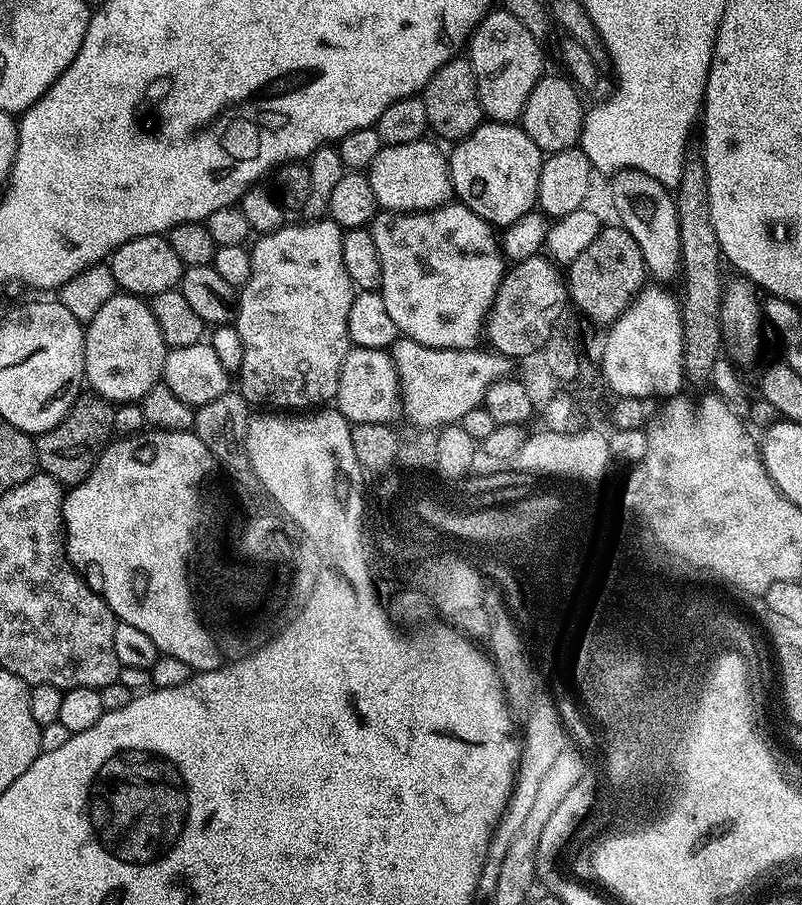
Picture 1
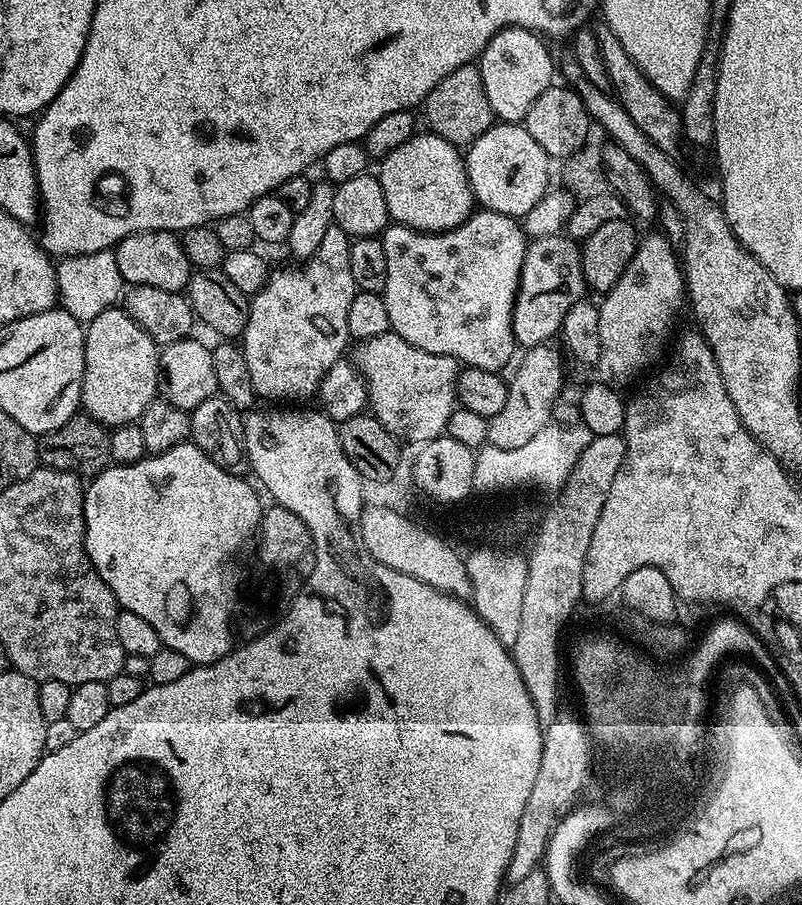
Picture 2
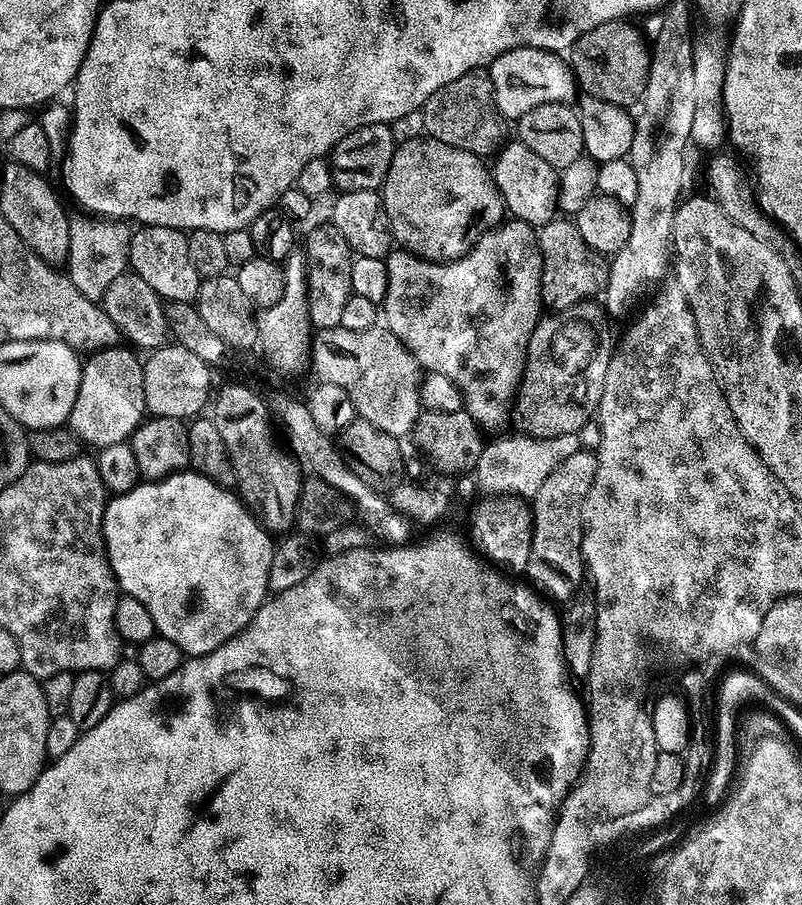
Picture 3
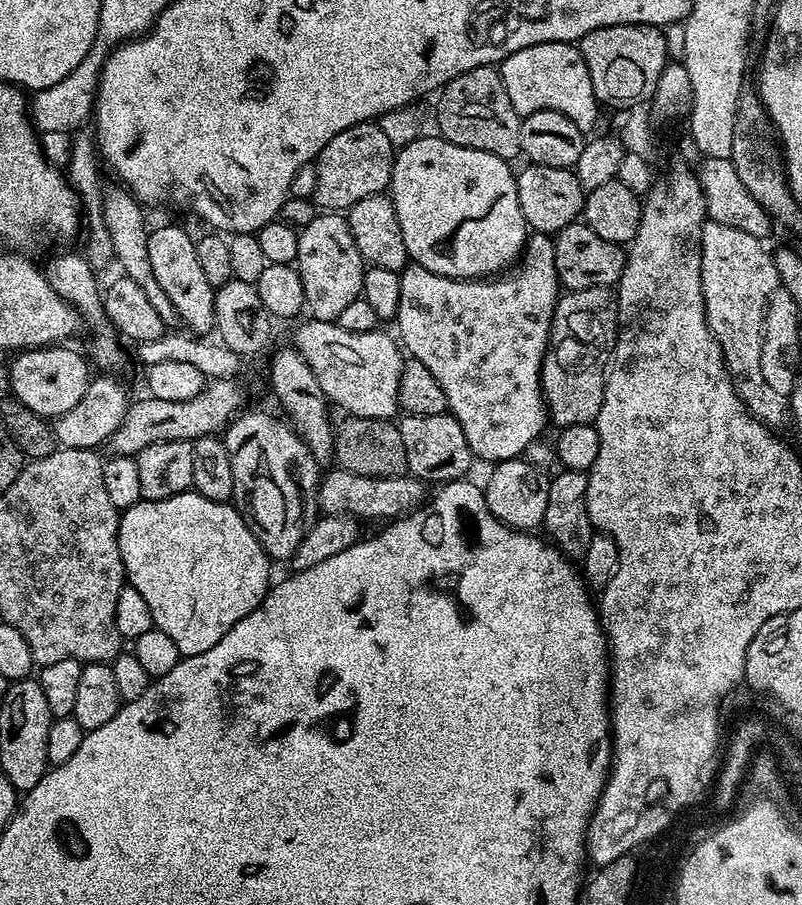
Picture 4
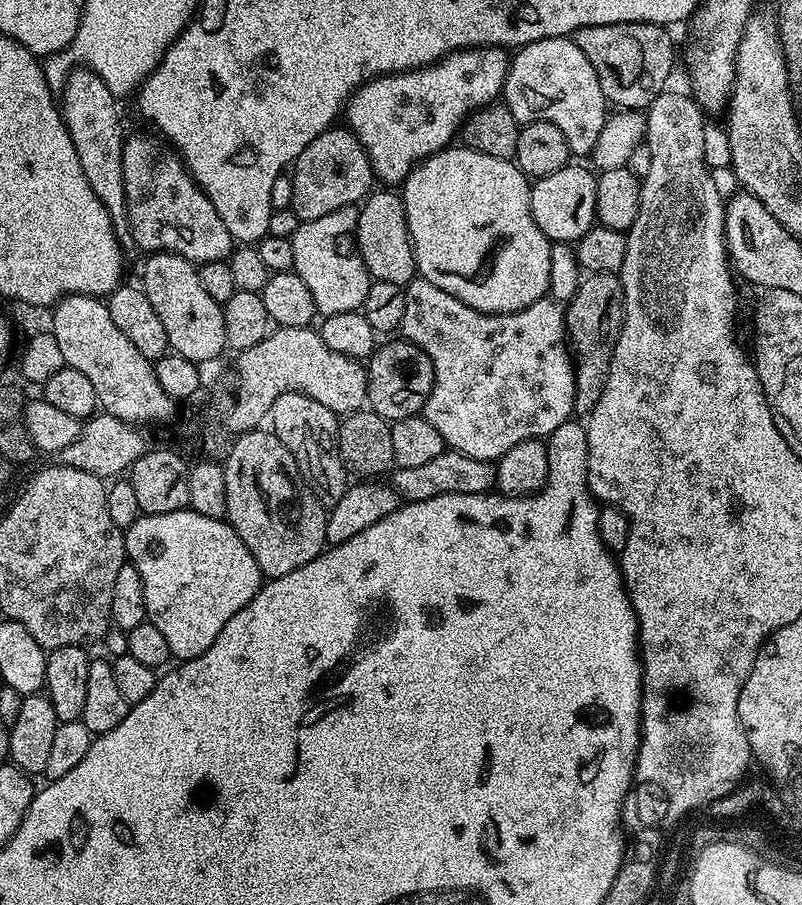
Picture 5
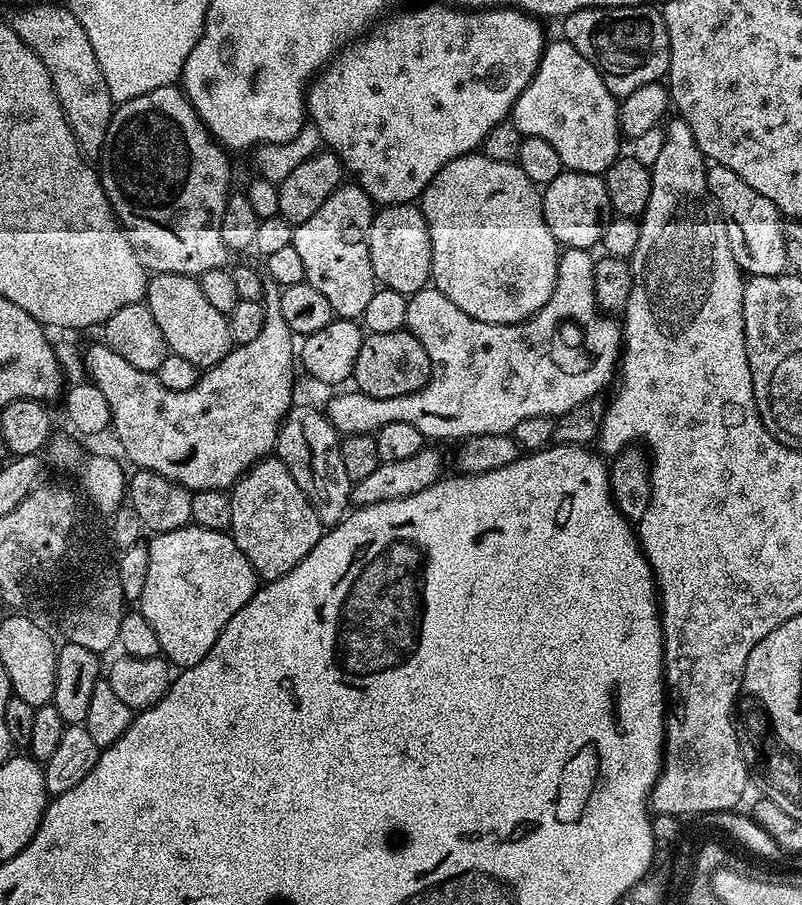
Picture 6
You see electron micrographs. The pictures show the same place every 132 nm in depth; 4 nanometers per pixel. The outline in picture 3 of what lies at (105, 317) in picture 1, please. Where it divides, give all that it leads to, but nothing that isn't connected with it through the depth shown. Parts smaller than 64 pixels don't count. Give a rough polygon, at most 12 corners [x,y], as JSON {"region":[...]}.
{"region":[[131,347],[83,361],[67,427],[96,450],[146,419]]}

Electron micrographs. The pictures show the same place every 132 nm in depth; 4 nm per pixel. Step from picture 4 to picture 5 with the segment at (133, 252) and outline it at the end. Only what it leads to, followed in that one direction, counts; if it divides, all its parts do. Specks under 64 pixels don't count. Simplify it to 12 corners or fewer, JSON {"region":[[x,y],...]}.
{"region":[[89,68],[62,115],[82,174],[129,239],[118,98]]}

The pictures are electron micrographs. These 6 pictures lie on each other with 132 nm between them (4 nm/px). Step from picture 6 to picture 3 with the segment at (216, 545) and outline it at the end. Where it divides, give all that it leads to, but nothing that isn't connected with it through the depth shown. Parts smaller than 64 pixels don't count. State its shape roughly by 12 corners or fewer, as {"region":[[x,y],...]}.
{"region":[[195,470],[104,506],[121,593],[185,657],[270,595],[273,533]]}

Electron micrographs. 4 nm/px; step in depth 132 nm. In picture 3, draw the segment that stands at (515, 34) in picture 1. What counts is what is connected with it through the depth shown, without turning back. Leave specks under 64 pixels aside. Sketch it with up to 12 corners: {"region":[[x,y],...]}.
{"region":[[515,48],[487,69],[505,121],[566,104],[578,83],[563,55]]}

